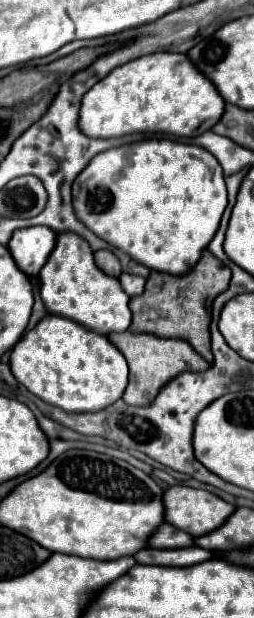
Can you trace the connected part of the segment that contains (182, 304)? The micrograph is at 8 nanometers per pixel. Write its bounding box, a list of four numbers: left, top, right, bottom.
[129,252,231,362]

